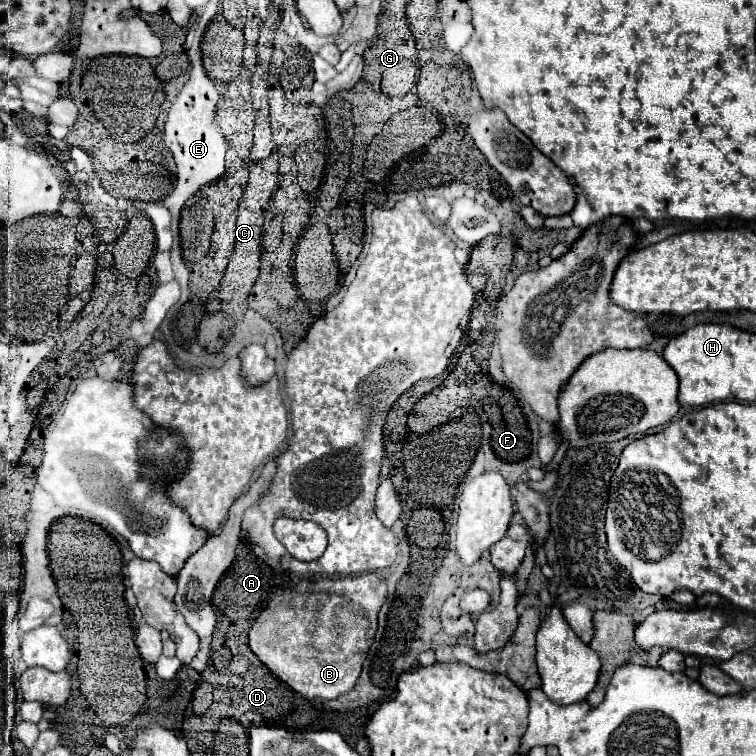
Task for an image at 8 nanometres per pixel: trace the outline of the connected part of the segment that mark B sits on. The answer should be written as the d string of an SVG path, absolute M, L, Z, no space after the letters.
M377 573L329 579L329 583L303 583L303 587L295 589L291 597L275 597L269 601L269 605L261 611L261 617L257 617L255 625L249 631L249 647L261 663L265 663L299 695L307 699L337 699L339 695L353 689L361 673L363 659L377 629L377 611L381 609L385 597L387 585L385 579L381 579Z

